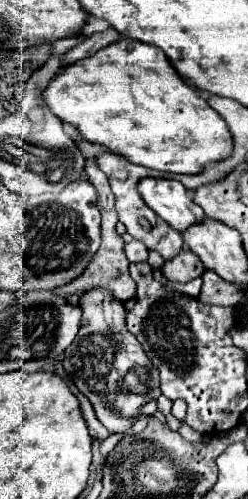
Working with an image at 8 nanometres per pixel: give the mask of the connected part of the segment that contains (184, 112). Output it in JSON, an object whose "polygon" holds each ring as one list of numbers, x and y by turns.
{"polygon":[[122,37,92,57,62,67,62,71,40,91,40,99,60,121,74,125,86,141,98,143,110,153,156,171,198,173,204,165,222,161,232,151,232,135,224,119,196,93,196,89,180,79,160,49,142,45,142,41,130,37]]}

